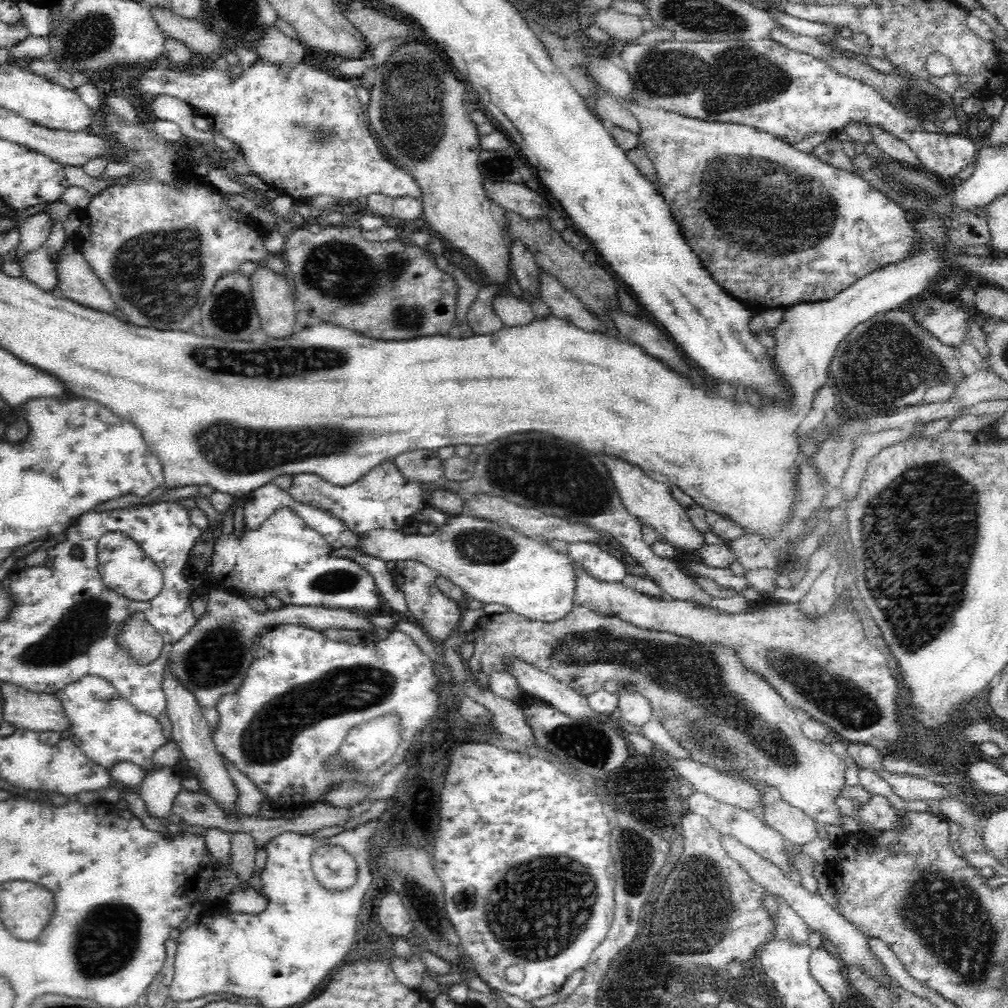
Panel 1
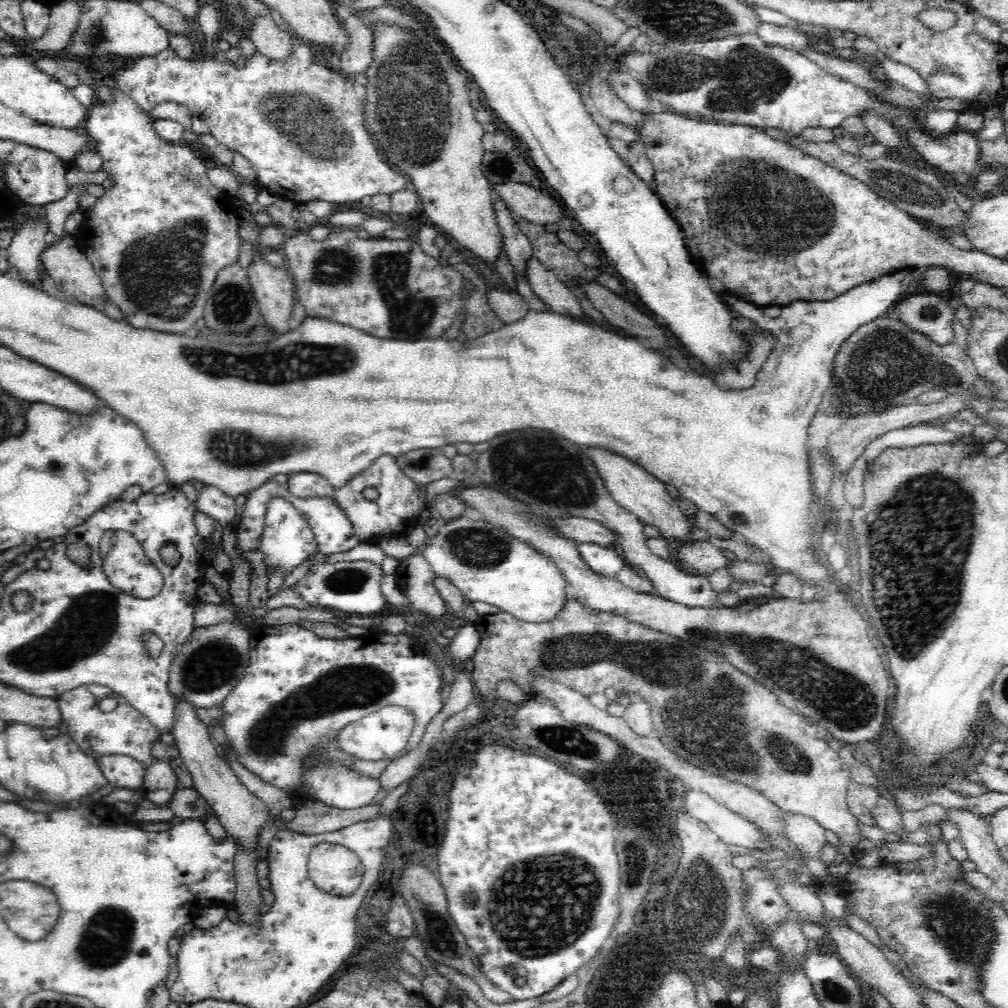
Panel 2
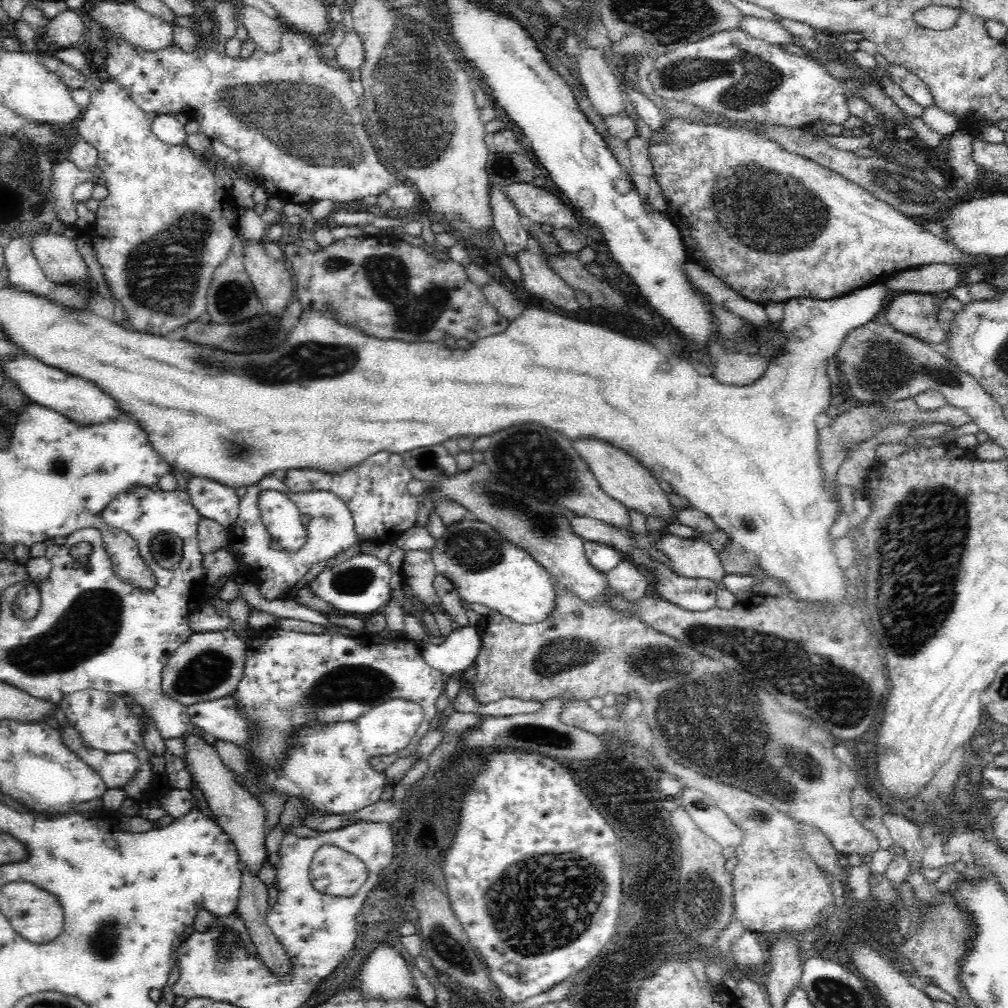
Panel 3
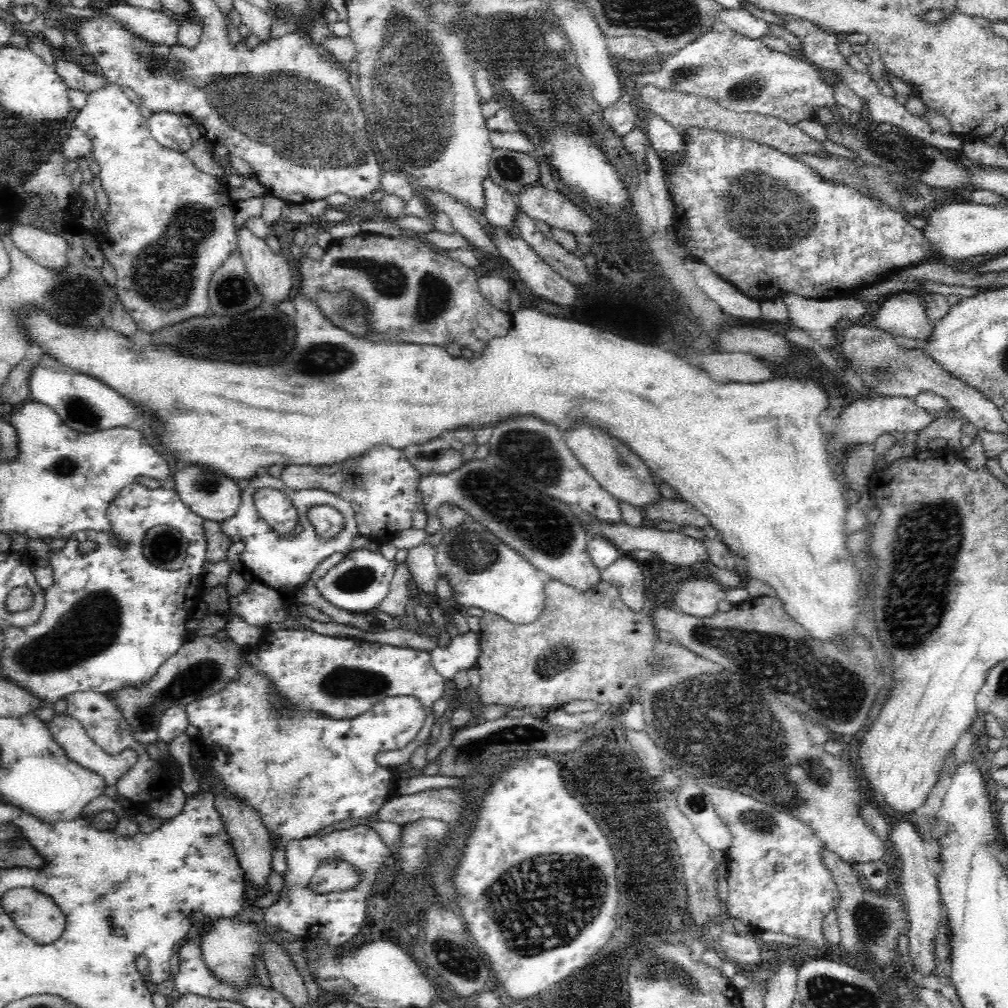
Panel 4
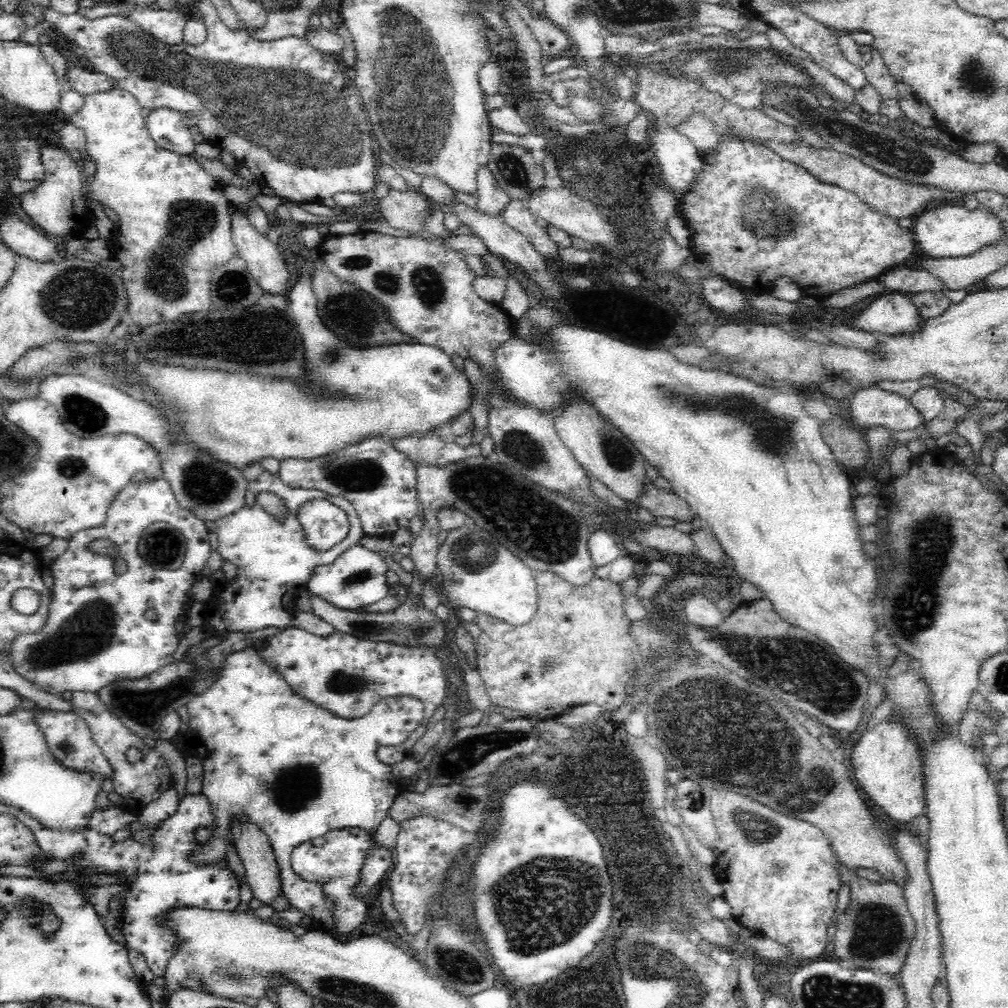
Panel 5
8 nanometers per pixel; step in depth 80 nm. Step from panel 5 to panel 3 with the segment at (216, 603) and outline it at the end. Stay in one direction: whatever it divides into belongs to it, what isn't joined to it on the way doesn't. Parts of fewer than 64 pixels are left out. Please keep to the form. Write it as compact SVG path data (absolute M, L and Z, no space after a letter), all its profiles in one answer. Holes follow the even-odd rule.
M272 476L261 478L260 481L254 485L247 487L245 494L239 498L239 513L236 522L228 529L231 540L228 545L230 554L234 554L236 558L237 570L241 570L241 576L246 581L250 581L258 586L262 598L266 601L272 602L273 600L286 598L286 594L305 576L306 573L319 562L329 560L334 554L344 552L346 548L352 546L358 539L357 532L355 531L355 524L353 516L348 505L330 491L324 490L310 490L308 493L294 493L285 484L284 481L278 480ZM266 490L277 490L289 496L292 501L296 503L298 510L301 512L302 520L306 526L306 542L298 550L283 550L275 548L272 544L270 533L266 525L262 522L260 514L260 494Z

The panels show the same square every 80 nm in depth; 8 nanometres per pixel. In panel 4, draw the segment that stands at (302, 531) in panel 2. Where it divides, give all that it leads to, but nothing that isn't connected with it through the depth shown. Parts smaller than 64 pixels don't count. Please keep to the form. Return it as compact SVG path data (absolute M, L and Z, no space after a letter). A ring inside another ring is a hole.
M258 489L253 496L262 517L278 534L294 533L298 513L292 501L276 489Z

